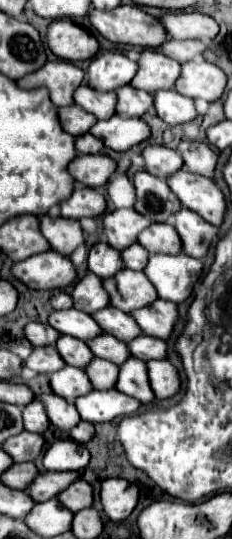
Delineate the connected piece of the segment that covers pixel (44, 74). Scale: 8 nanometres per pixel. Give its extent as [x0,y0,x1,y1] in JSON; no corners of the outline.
[16,61,84,107]

